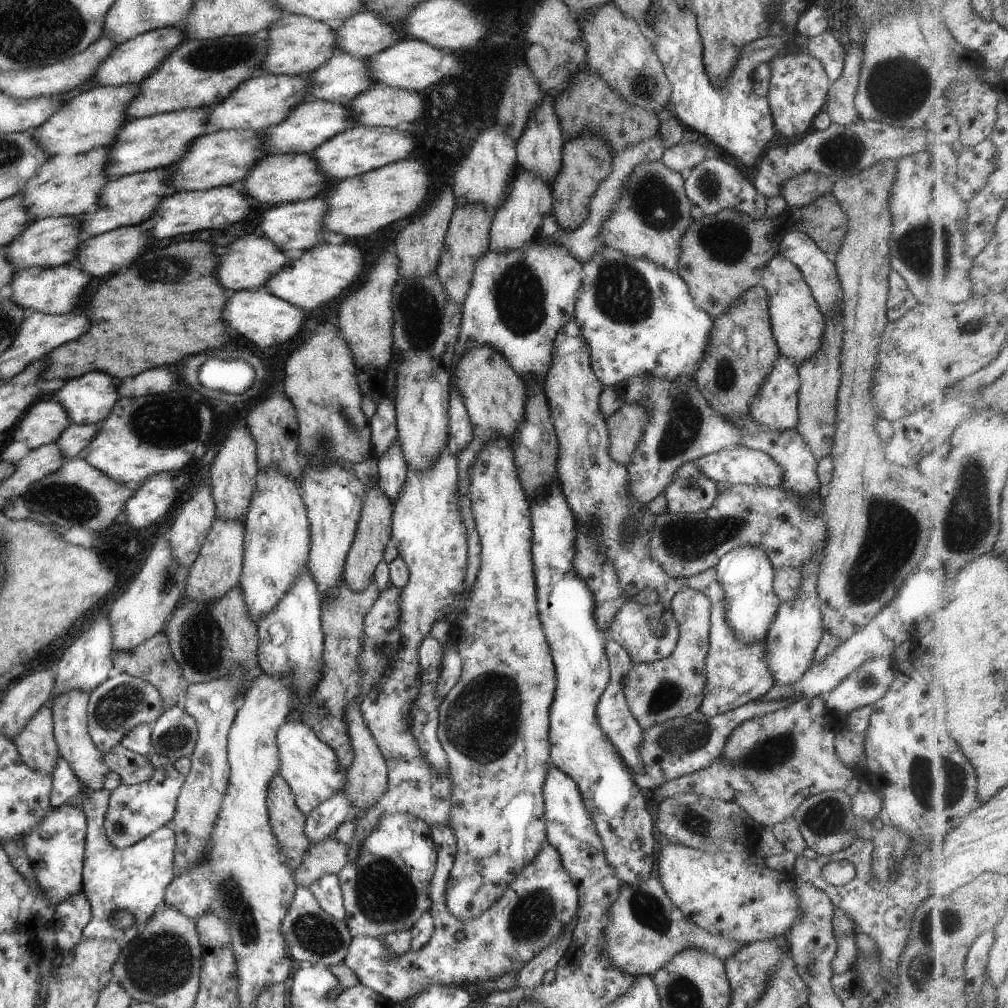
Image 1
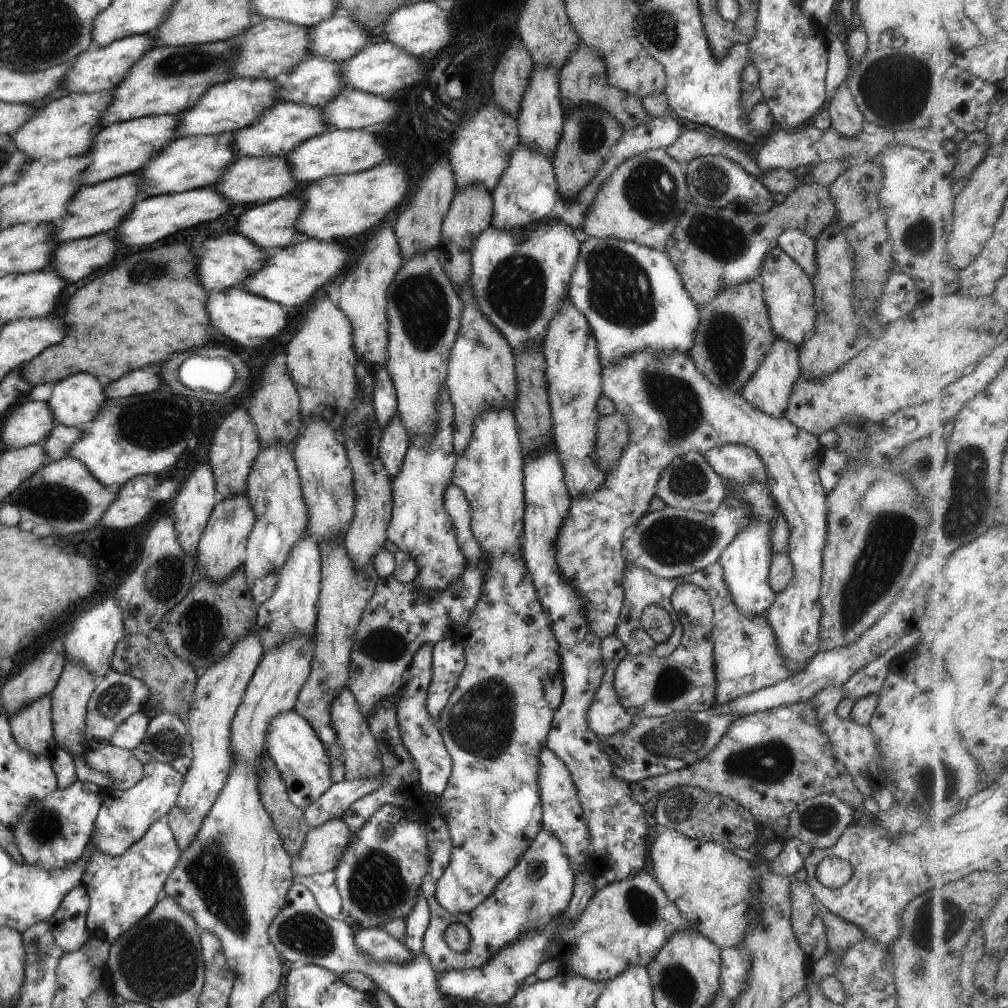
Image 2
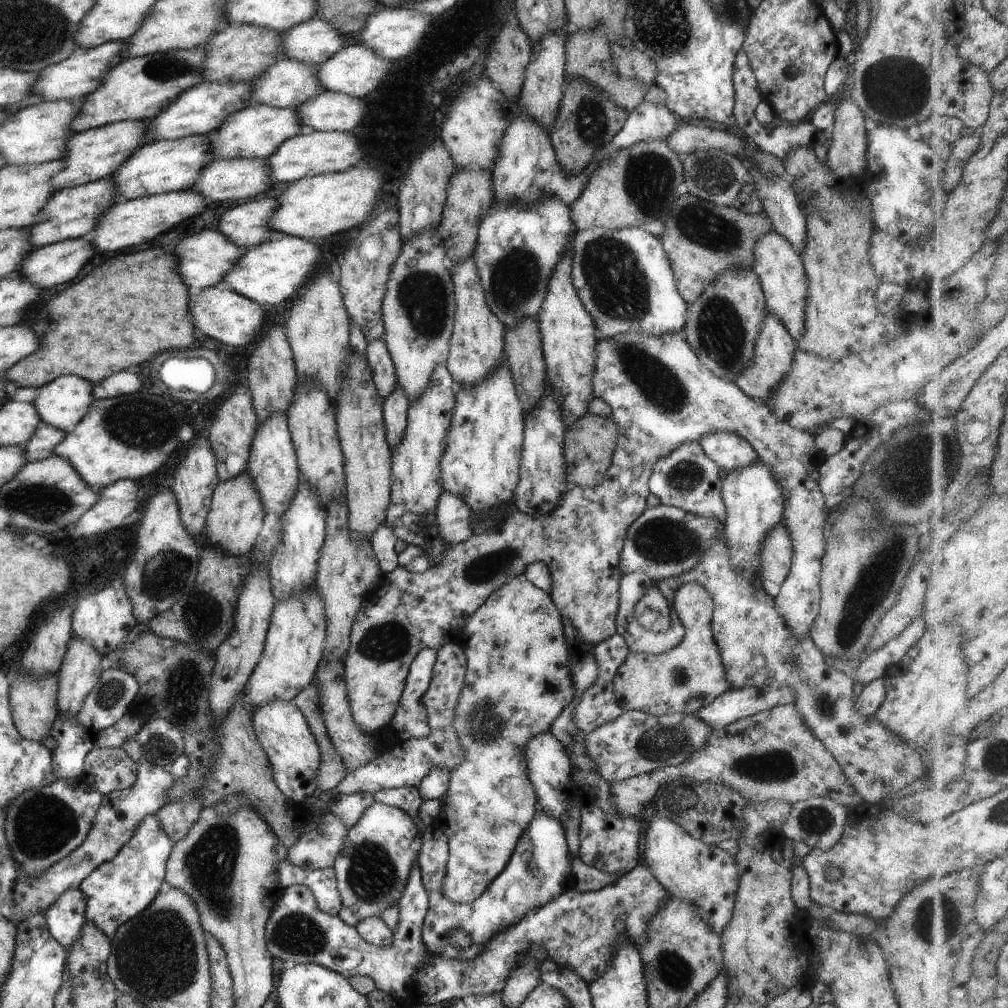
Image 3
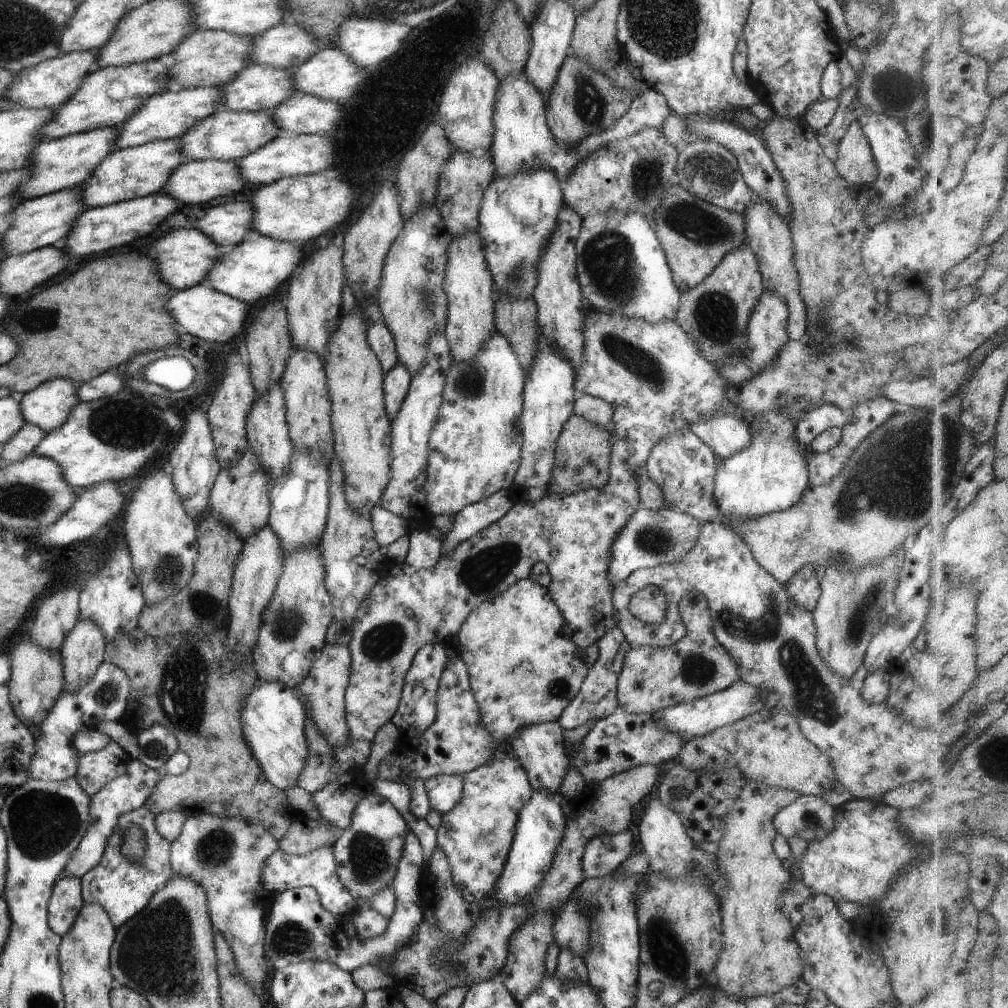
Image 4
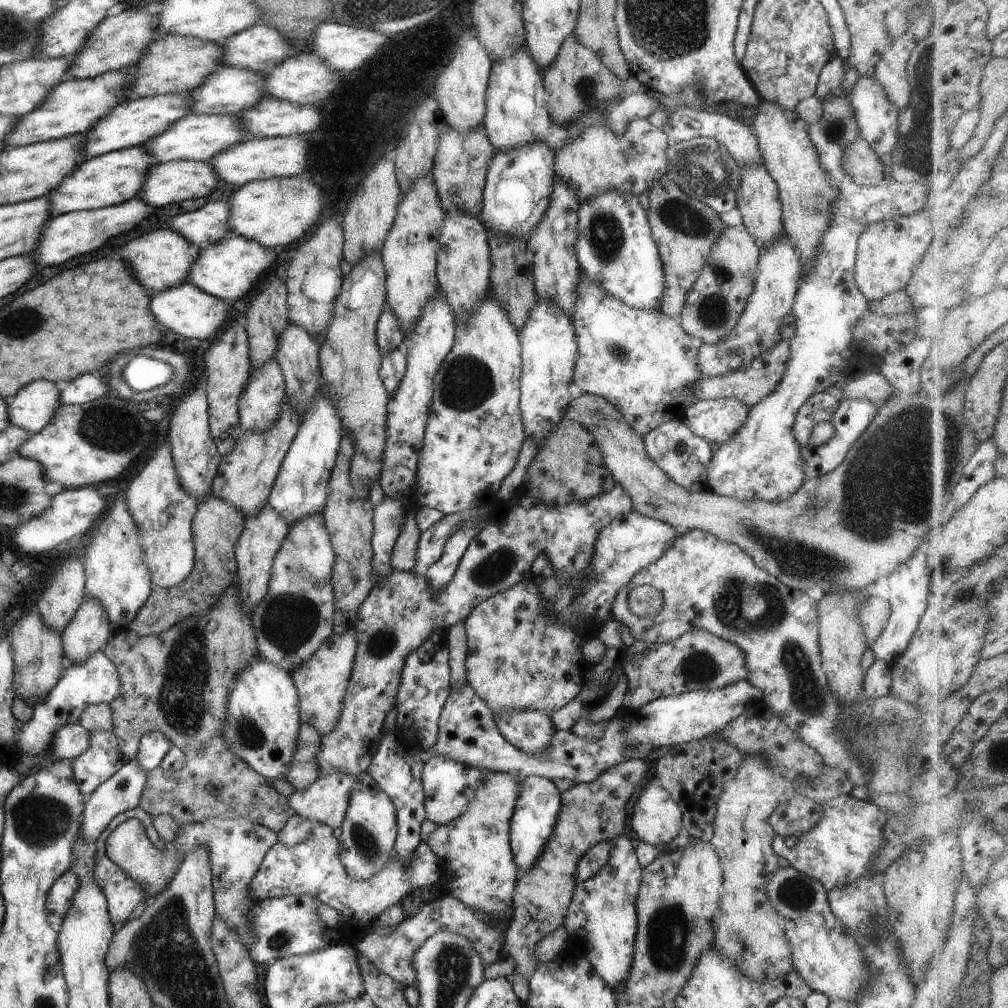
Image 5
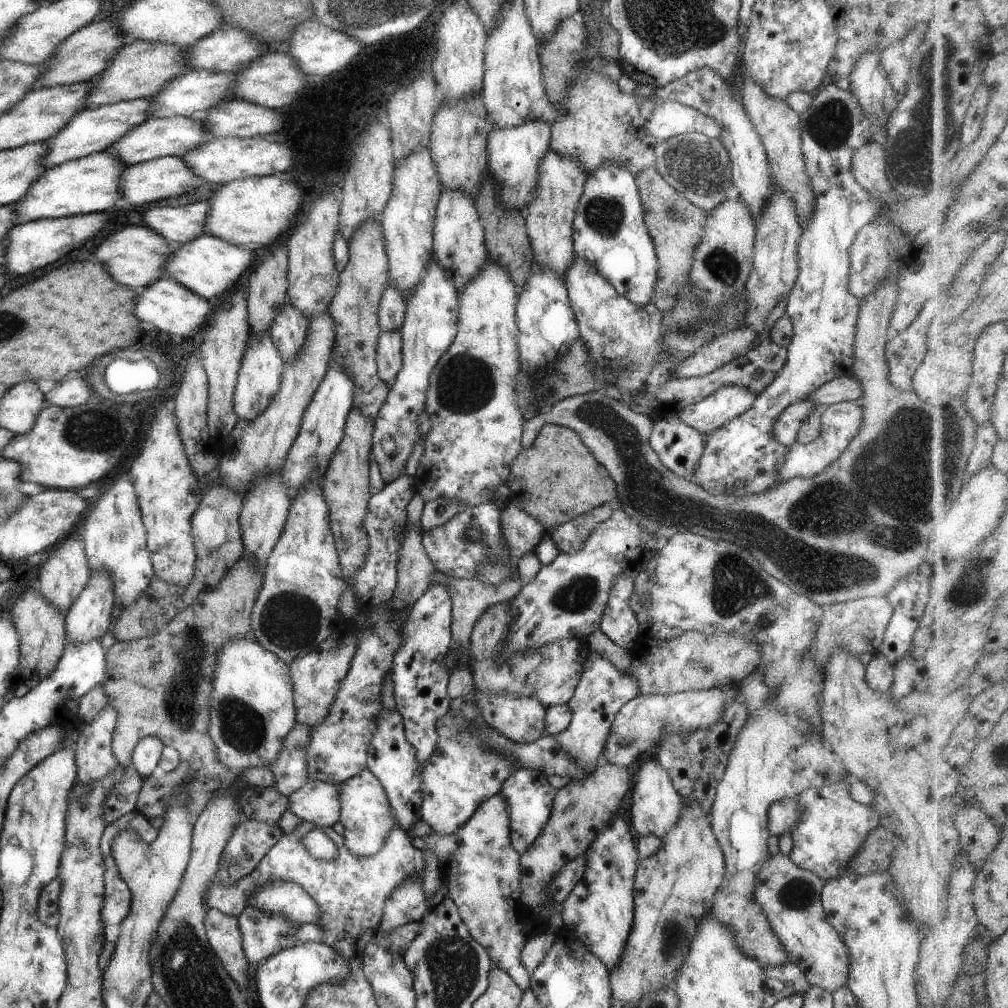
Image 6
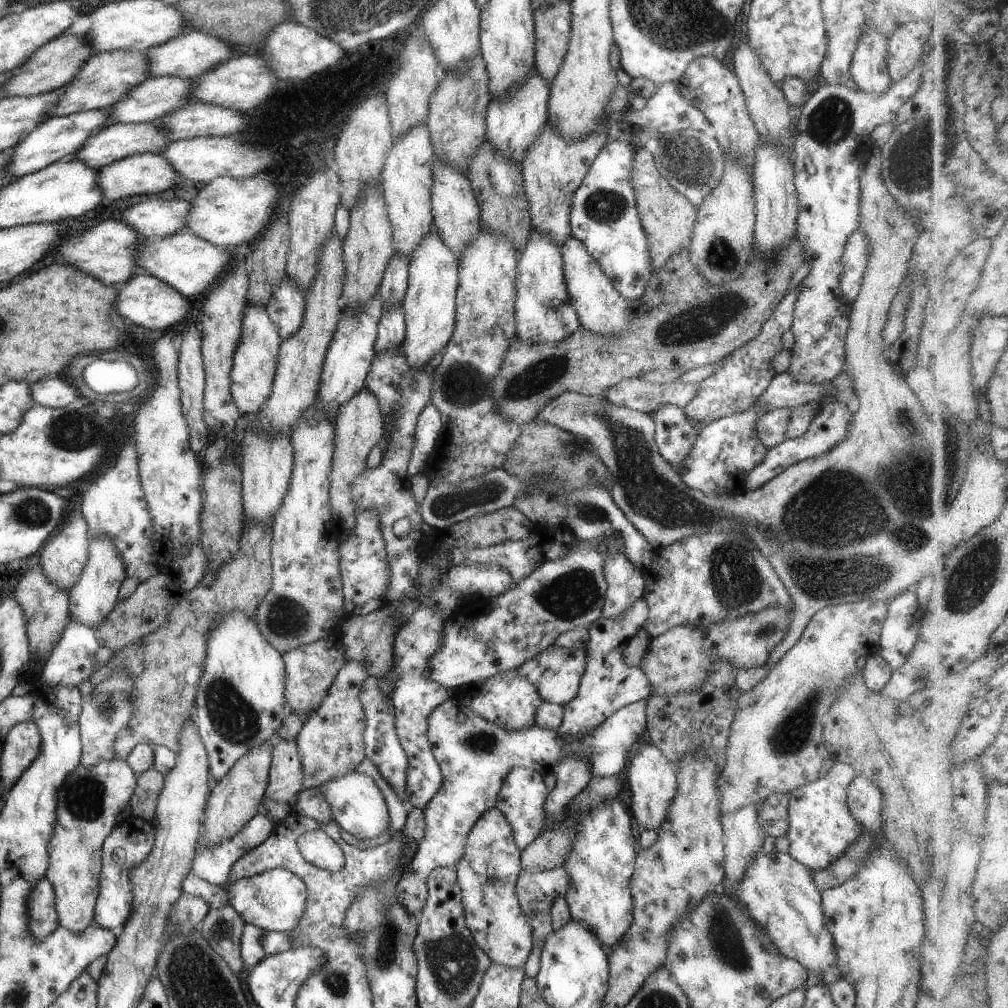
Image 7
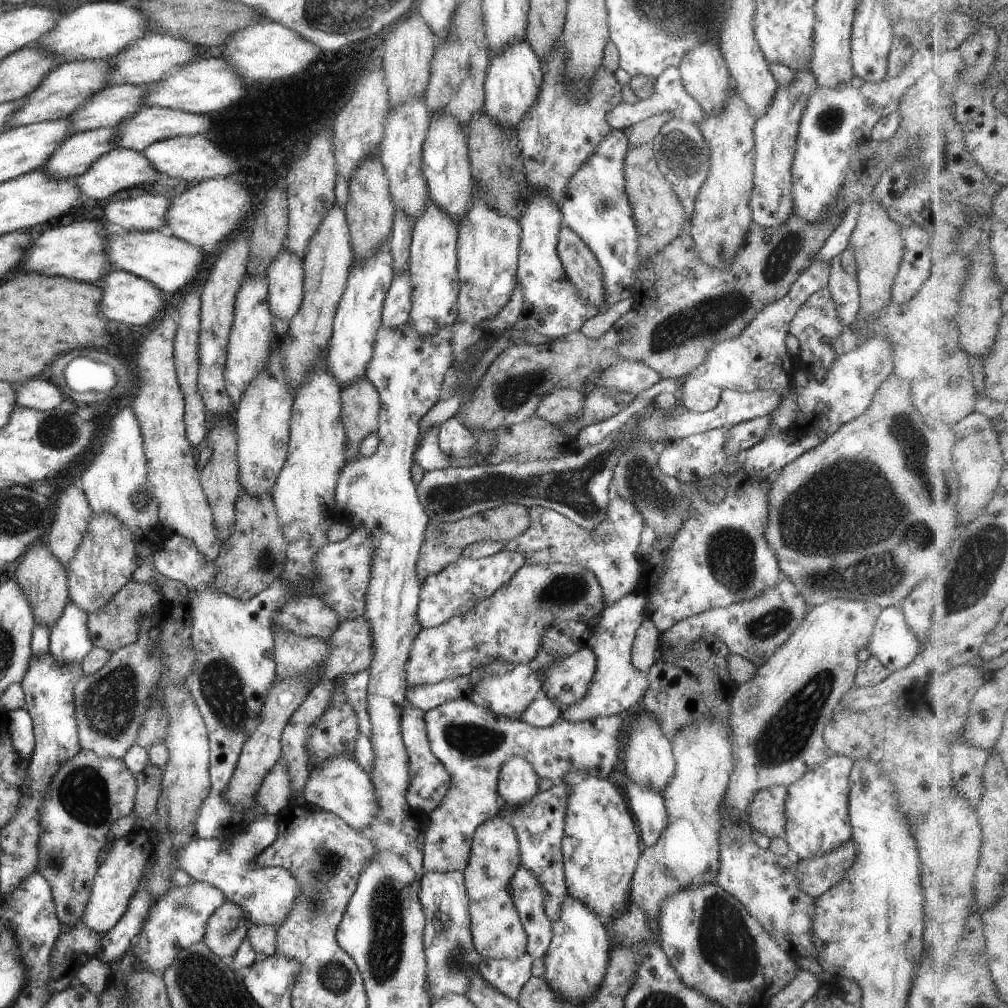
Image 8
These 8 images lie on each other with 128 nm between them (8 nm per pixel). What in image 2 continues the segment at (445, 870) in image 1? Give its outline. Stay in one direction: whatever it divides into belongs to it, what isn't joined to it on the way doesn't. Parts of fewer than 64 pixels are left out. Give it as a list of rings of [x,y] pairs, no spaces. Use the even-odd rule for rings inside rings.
[[[437,814],[430,819],[427,818],[424,826],[429,864],[422,878],[420,891],[427,901],[430,917],[429,924],[423,933],[421,950],[423,950],[423,956],[427,956],[435,974],[449,972],[449,970],[481,968],[483,964],[487,964],[491,956],[495,956],[495,952],[499,952],[507,944],[513,944],[521,934],[535,932],[535,928],[545,926],[549,920],[555,919],[567,908],[573,892],[573,870],[569,866],[567,856],[563,854],[563,846],[559,840],[541,827],[537,836],[531,840],[531,844],[527,845],[527,850],[517,860],[517,864],[511,868],[511,872],[507,872],[507,876],[499,880],[495,890],[481,904],[467,914],[447,912],[445,908],[439,906],[434,893],[437,880],[451,860],[452,842],[449,830]],[[453,922],[463,924],[470,934],[469,946],[461,953],[447,951],[443,942],[445,930]],[[366,928],[354,933],[353,944],[363,956],[371,956],[377,964],[387,962],[395,966],[403,966],[409,962],[408,951],[402,943],[380,928]]]

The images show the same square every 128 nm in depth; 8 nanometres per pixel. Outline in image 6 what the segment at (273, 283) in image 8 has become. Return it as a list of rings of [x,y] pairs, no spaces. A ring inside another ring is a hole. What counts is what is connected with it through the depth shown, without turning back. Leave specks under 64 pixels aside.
[[[289,302],[280,306],[269,332],[282,362],[291,359],[291,356],[301,349],[307,335],[307,328],[308,318],[297,308],[291,306]]]

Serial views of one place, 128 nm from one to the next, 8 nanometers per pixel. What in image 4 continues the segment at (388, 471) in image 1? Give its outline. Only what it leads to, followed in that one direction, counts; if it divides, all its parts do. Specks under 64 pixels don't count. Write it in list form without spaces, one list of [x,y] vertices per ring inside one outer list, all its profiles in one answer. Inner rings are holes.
[[[399,362],[382,374],[383,401],[389,420],[398,412],[408,390],[410,373]]]

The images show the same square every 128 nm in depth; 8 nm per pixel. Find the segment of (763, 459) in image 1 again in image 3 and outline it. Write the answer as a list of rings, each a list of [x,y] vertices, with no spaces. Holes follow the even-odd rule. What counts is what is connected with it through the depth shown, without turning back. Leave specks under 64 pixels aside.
[[[733,432],[707,434],[698,443],[703,449],[703,454],[725,470],[749,466],[758,460],[755,450],[747,440],[735,436]]]

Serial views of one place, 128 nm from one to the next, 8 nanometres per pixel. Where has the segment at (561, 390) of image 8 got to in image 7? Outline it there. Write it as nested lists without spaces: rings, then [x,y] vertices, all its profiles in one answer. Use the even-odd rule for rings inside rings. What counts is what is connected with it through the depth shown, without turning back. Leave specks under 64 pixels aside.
[[[877,146],[870,156],[859,163],[858,180],[858,230],[866,237],[870,251],[860,290],[850,304],[848,330],[844,337],[844,368],[852,379],[859,408],[852,414],[843,439],[829,451],[795,462],[755,491],[739,489],[721,496],[705,495],[684,486],[672,465],[659,455],[654,442],[652,415],[609,405],[603,396],[593,397],[566,391],[555,396],[537,412],[533,420],[550,423],[591,444],[591,449],[598,452],[599,460],[609,472],[608,488],[612,502],[654,551],[690,535],[734,531],[751,540],[770,563],[793,604],[789,629],[784,640],[772,649],[764,666],[739,667],[735,670],[734,686],[741,692],[750,690],[767,675],[770,665],[776,663],[797,642],[817,610],[828,605],[855,603],[864,599],[886,601],[913,584],[918,584],[929,573],[935,573],[938,567],[942,571],[947,569],[950,550],[929,547],[929,532],[923,534],[923,520],[929,516],[929,530],[941,528],[941,522],[948,517],[948,511],[962,491],[970,455],[949,454],[949,428],[943,422],[942,413],[929,412],[930,409],[916,400],[907,380],[887,362],[886,354],[883,354],[885,344],[880,336],[892,299],[901,290],[909,268],[909,259],[921,232],[920,216],[899,209],[887,193],[880,178],[880,150]]]

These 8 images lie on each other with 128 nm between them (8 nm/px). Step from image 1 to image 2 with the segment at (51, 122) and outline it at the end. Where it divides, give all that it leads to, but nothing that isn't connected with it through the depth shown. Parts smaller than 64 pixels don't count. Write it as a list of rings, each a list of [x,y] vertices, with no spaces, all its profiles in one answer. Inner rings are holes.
[[[111,91],[102,93],[69,93],[46,103],[35,111],[35,116],[27,120],[10,135],[15,148],[31,159],[63,160],[70,156],[84,155],[91,148],[93,136],[98,129],[99,116],[111,104]]]

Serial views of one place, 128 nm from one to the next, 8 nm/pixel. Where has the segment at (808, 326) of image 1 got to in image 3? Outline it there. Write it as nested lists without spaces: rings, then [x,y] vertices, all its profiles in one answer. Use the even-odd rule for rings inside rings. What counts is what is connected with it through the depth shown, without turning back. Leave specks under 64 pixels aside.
[[[774,230],[763,234],[753,247],[752,271],[758,276],[764,296],[766,312],[775,316],[793,340],[799,340],[803,334],[805,322],[805,294],[807,294],[807,276],[799,253],[791,244]]]

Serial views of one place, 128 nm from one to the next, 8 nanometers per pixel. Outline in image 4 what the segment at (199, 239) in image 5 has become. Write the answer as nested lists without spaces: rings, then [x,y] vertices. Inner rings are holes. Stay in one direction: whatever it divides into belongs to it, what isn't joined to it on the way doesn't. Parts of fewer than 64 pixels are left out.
[[[225,202],[211,206],[195,220],[192,229],[206,235],[221,249],[231,248],[243,241],[243,234],[251,221],[250,202]]]

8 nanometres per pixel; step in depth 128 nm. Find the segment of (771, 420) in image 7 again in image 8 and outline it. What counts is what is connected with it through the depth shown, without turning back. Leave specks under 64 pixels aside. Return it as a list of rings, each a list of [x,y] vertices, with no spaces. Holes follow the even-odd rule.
[[[770,414],[742,421],[729,428],[725,428],[726,439],[722,445],[722,452],[726,456],[741,455],[751,446],[760,442],[768,432]]]

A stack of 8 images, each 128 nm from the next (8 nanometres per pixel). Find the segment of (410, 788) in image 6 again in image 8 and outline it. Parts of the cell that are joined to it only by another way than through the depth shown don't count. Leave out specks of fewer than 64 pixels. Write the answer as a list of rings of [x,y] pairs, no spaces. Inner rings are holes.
[[[363,670],[351,675],[345,675],[343,678],[340,684],[342,694],[355,714],[359,732],[364,736],[368,736],[371,731],[371,724],[366,712],[368,672]]]

